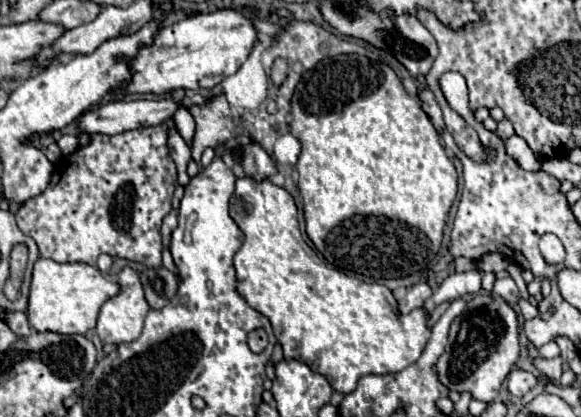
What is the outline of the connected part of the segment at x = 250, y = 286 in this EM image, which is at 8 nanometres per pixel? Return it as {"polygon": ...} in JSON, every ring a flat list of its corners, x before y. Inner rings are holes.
{"polygon":[[238,178,236,192,230,200,230,216,244,232,244,244,234,258,238,292,254,310,270,320,274,336,282,344,286,358,306,362,312,370,324,374,326,380,330,378,330,386,342,394,354,392,358,380,366,374,394,374,418,362,426,342,430,340,430,312,426,308,418,308,404,316,398,312,398,302,388,286,346,276,342,270,326,265,304,242,300,234,298,208,284,188,274,186,270,180,254,182,252,178]]}

